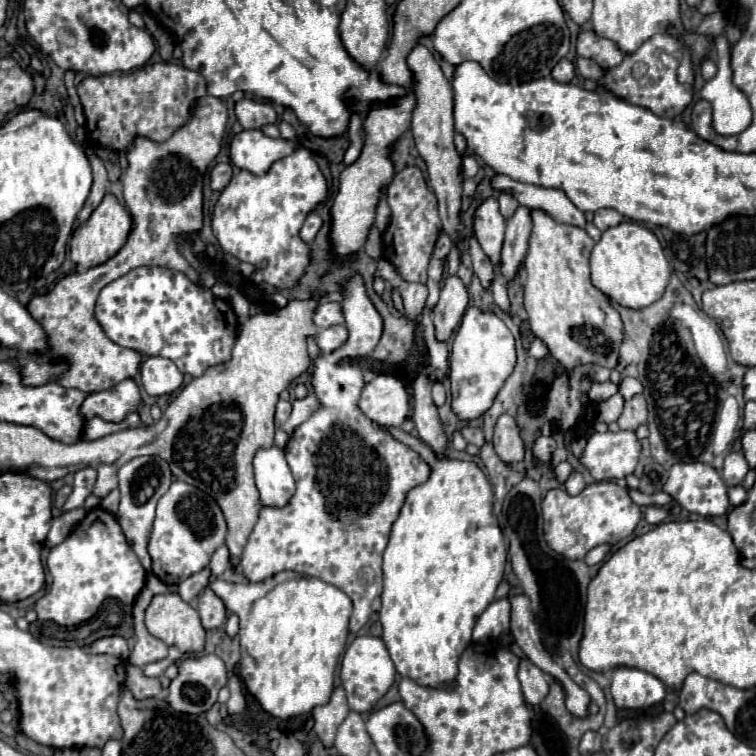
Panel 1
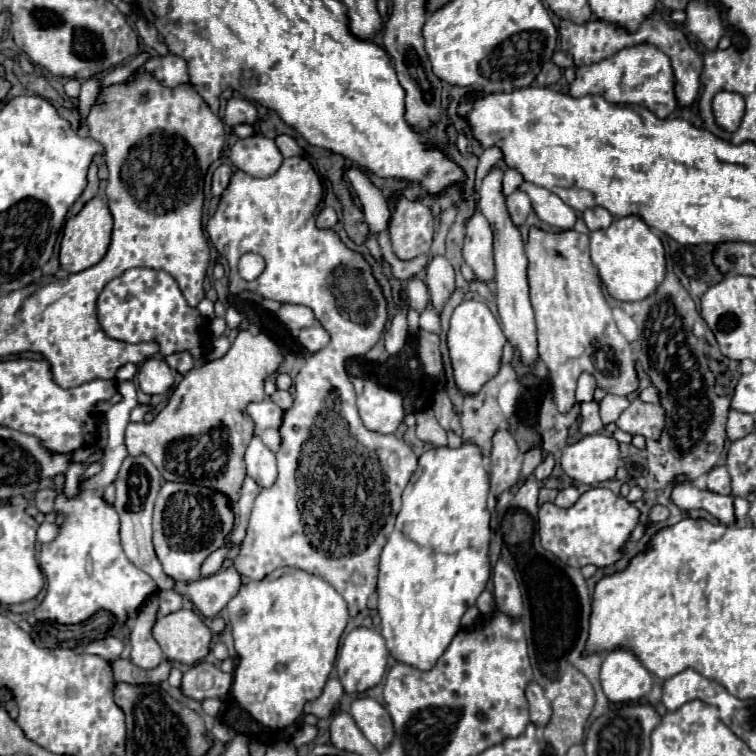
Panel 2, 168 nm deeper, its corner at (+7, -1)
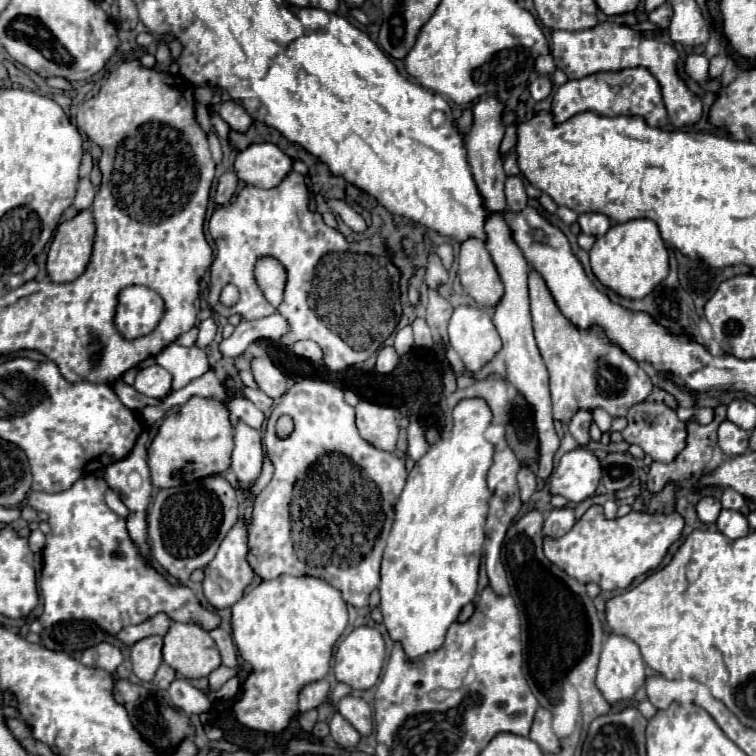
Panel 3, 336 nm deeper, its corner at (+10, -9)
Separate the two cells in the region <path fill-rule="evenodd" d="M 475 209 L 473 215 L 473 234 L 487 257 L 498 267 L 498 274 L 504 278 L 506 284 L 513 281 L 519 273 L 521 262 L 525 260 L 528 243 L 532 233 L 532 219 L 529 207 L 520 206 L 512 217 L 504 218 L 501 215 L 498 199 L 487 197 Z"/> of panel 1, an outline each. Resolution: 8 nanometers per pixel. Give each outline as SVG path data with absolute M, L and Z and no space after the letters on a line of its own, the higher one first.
M487 197L475 209L473 234L493 264L499 264L506 231L506 218L501 215L498 199Z
M520 206L512 217L506 218L506 231L499 260L498 274L506 284L519 273L521 262L525 260L532 233L532 219L529 207Z

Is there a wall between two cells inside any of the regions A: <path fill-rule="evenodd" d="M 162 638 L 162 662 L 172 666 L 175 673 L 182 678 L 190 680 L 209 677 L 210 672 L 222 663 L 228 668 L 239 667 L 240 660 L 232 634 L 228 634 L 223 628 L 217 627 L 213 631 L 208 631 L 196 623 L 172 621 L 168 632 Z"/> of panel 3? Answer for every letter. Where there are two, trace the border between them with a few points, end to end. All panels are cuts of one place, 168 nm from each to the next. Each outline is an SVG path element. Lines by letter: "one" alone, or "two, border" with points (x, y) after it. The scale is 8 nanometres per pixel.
A: two, border (210, 631), (209, 634), (217, 646), (221, 663)

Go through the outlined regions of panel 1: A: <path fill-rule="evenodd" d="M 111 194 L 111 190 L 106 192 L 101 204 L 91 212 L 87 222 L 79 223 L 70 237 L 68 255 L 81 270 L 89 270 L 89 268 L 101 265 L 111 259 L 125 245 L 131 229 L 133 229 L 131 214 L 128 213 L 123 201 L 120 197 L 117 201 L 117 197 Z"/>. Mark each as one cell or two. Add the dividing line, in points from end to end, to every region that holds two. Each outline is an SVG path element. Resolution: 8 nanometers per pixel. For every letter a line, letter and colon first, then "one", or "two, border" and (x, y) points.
A: one

